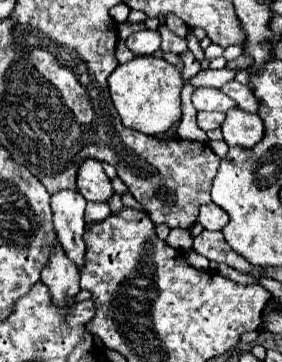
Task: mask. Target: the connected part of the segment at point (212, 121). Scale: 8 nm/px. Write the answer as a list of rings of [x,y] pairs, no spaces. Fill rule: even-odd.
[[[197,112],[197,126],[201,130],[215,130],[223,124],[225,114],[223,112]]]

